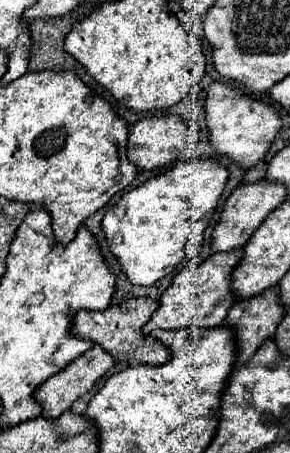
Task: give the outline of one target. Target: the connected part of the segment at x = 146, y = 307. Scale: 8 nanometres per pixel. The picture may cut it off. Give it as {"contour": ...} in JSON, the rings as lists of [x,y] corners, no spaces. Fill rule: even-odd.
{"contour":[[[137,297],[137,299],[129,299],[127,307],[119,307],[119,305],[111,305],[105,311],[87,311],[81,309],[75,315],[75,323],[73,323],[73,335],[77,337],[85,337],[85,339],[93,339],[97,345],[105,347],[105,351],[109,351],[117,361],[129,361],[129,363],[149,363],[149,365],[163,365],[171,359],[171,349],[167,345],[163,345],[161,341],[141,333],[141,327],[149,321],[149,317],[153,315],[153,311],[159,307],[157,299],[149,299],[149,297]]]}

